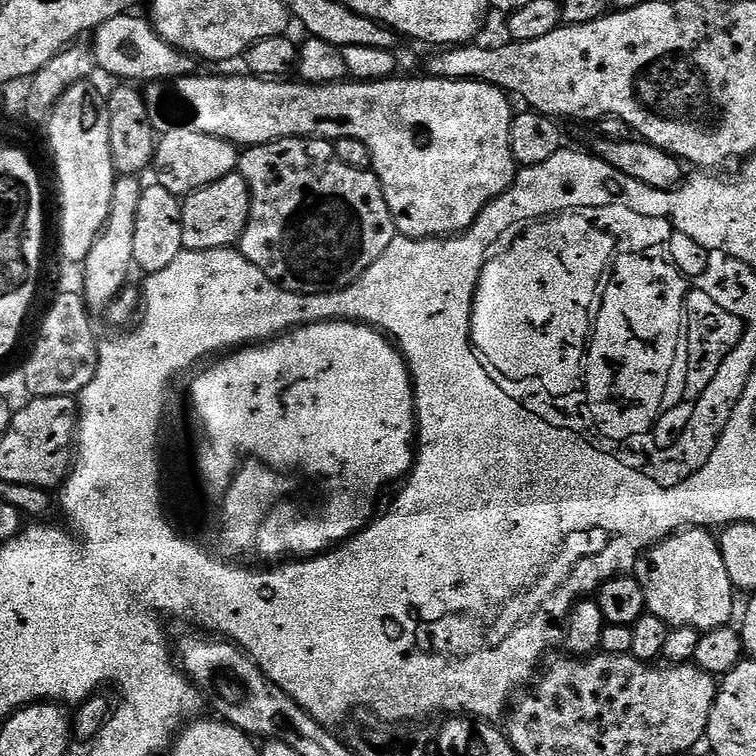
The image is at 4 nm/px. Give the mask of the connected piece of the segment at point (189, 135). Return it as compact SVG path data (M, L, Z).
M172 126L169 129L165 136L163 133L159 137L151 171L156 172L155 183L170 190L170 194L187 198L192 193L218 182L218 178L226 178L237 171L240 162L237 145L217 136L202 134L187 126Z

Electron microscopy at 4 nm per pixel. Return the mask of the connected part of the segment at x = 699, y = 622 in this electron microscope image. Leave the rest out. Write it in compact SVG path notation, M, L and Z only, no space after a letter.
M689 526L647 549L638 579L646 594L647 615L662 618L672 628L690 626L703 634L733 623L734 589L730 574L726 574L720 541L709 529Z

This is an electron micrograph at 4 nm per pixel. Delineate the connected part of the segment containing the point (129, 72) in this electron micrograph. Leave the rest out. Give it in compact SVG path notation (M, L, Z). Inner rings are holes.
M140 14L110 18L110 22L96 29L96 41L91 41L90 47L96 53L96 67L101 73L121 76L119 79L124 82L171 82L197 71L197 61L193 57L163 40L145 17L143 20L136 15Z

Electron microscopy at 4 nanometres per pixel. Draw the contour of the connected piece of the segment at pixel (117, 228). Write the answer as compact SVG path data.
M117 175L114 198L110 202L110 214L94 246L90 246L90 254L86 254L82 262L82 269L84 268L82 295L89 309L106 310L112 305L114 297L129 287L128 275L134 272L134 225L138 219L138 201L142 199L145 190L145 185L140 182L142 182L140 176Z

